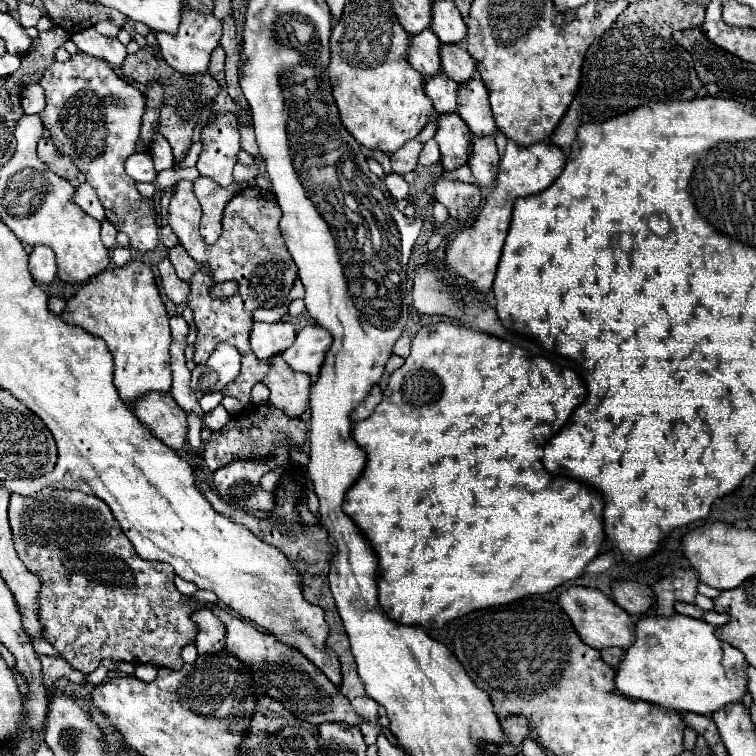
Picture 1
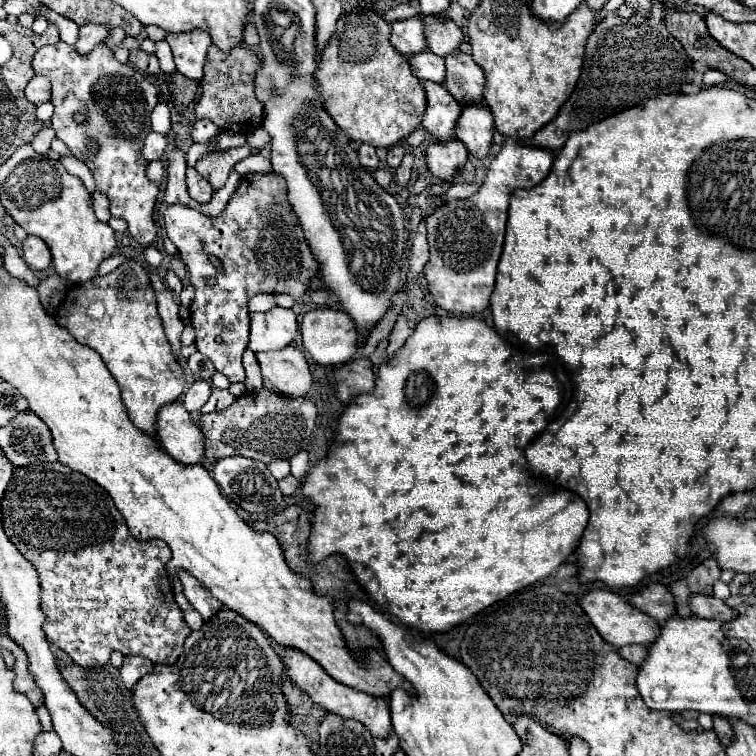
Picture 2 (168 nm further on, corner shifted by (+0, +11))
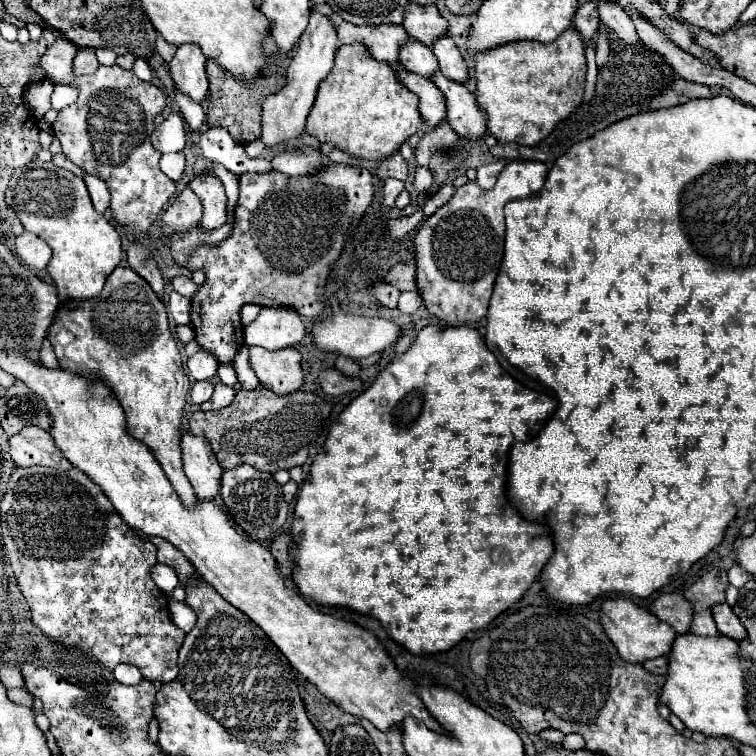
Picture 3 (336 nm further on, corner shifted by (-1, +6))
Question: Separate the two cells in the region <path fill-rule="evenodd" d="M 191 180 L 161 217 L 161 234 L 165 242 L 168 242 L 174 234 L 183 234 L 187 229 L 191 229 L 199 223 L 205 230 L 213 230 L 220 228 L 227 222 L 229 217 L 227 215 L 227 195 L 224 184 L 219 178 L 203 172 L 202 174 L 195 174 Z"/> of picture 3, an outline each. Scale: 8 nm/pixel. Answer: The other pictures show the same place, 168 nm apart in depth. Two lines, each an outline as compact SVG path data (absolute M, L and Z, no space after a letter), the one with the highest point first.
M203 172L195 174L189 182L192 191L202 201L203 215L200 220L205 230L220 228L227 222L227 195L224 184L217 176Z
M189 185L186 186L161 217L163 240L168 242L174 234L183 234L187 229L197 226L202 215L202 201Z

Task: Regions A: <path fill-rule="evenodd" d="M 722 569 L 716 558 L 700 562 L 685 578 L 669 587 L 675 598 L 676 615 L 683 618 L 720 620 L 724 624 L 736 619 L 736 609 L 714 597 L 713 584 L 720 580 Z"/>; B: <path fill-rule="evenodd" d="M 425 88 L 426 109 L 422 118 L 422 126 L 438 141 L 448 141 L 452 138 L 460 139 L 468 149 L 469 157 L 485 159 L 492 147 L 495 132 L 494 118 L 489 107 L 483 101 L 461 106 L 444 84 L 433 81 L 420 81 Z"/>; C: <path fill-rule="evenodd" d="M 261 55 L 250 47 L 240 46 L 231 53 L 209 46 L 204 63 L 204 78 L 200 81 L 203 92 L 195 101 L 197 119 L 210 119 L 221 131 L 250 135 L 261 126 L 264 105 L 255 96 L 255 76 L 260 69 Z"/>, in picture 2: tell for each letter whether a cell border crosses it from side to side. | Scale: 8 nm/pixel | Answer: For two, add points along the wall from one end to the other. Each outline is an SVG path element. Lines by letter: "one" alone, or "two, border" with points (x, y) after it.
A: two, border (713, 596), (696, 593), (689, 599), (689, 608), (696, 616)
B: two, border (462, 106), (454, 125), (455, 137)
C: one

